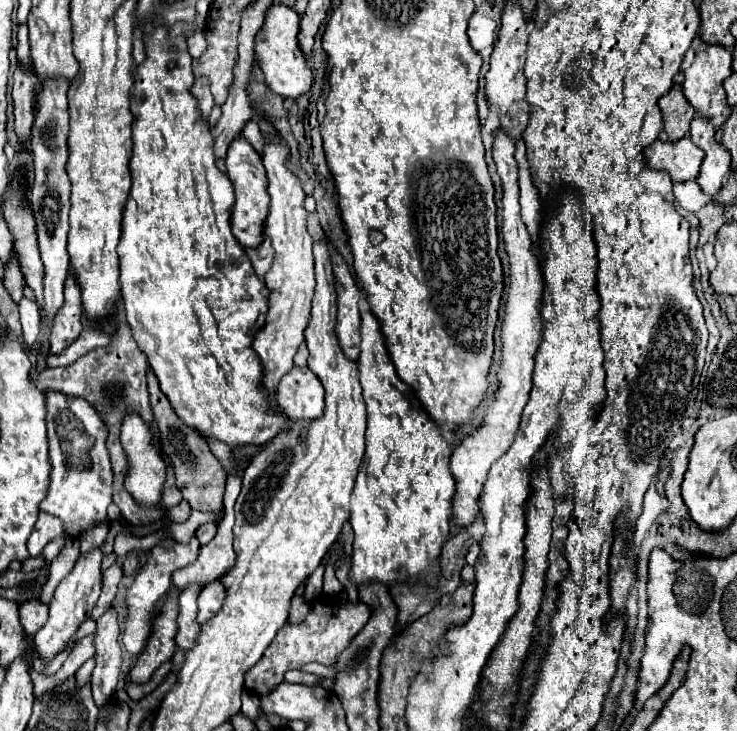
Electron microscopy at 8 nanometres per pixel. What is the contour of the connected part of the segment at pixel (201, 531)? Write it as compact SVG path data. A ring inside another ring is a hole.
M202 524L202 526L196 528L196 538L198 538L198 542L202 546L208 544L214 538L214 534L216 534L216 526L214 524Z

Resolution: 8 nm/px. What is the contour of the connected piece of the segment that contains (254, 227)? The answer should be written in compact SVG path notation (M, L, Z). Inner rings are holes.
M240 136L234 138L234 142L228 148L226 156L226 174L234 184L236 190L236 204L234 204L234 216L232 216L232 230L238 242L246 248L256 248L264 240L264 222L266 214L270 212L270 194L266 186L266 170L262 166L260 154Z

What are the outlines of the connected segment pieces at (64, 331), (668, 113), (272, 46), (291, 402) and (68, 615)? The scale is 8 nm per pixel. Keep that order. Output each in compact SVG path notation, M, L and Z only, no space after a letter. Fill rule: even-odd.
M70 276L64 286L64 304L54 318L50 334L50 354L60 354L78 338L80 332L82 332L82 300L78 296L78 288L74 286L74 278Z
M674 84L666 96L658 100L664 118L664 132L668 134L670 142L684 138L690 130L690 122L694 118L694 108L682 94L682 86Z
M272 4L266 12L262 30L256 34L256 46L254 46L270 90L282 98L292 98L292 100L310 92L314 84L314 72L308 66L308 60L298 46L298 38L296 38L298 30L300 30L300 16L288 6Z
M292 368L278 384L276 402L292 422L314 420L324 410L324 388L308 368Z
M94 550L88 556L76 560L72 572L56 588L54 598L48 604L48 610L50 610L48 622L34 636L36 654L42 660L42 666L52 664L52 660L66 648L66 642L76 634L80 622L84 622L90 616L90 612L100 596L100 562L102 562L100 550Z

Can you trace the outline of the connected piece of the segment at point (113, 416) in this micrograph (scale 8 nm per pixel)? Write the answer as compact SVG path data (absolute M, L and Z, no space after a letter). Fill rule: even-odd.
M120 320L118 328L110 336L110 344L106 348L94 348L88 354L84 354L82 358L78 358L76 362L72 362L68 366L60 366L60 368L46 368L34 378L34 386L44 394L52 390L52 392L60 392L64 396L80 396L80 398L88 400L96 408L96 412L100 414L104 424L108 426L110 434L106 440L106 448L108 448L108 454L112 460L112 470L114 470L114 504L120 508L122 518L126 518L130 524L148 524L158 518L158 510L138 510L138 506L134 506L134 500L126 494L126 490L122 486L124 472L126 472L126 454L118 440L120 424L128 410L138 410L142 414L142 418L152 426L156 440L158 440L158 430L152 424L154 418L152 418L150 404L148 404L146 370L148 370L146 354L142 354L140 346L134 342L128 322ZM112 384L114 384L114 394L112 394Z

